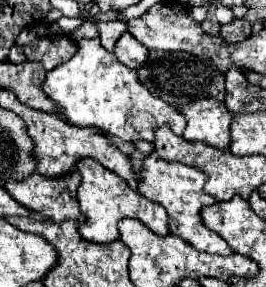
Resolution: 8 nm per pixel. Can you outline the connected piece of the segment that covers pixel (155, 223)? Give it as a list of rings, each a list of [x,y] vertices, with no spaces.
[[[80,159],[76,163],[76,169],[82,175],[82,183],[78,187],[78,203],[80,203],[80,211],[86,217],[86,221],[80,223],[78,231],[84,239],[94,241],[94,243],[110,243],[110,241],[118,239],[118,227],[116,225],[124,217],[140,219],[158,235],[168,235],[166,211],[158,203],[154,203],[154,201],[146,199],[144,195],[140,195],[138,191],[134,191],[122,177],[118,177],[116,173],[98,165],[98,161],[94,161],[94,159]]]

